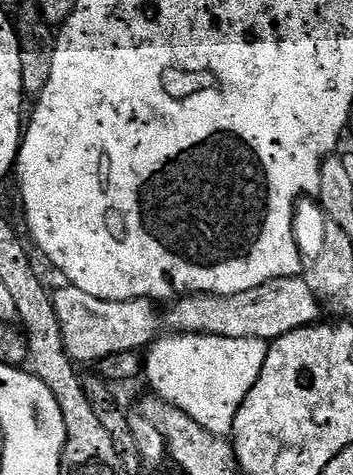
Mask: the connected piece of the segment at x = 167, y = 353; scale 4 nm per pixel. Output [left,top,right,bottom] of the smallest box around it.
[144,333,269,417]

